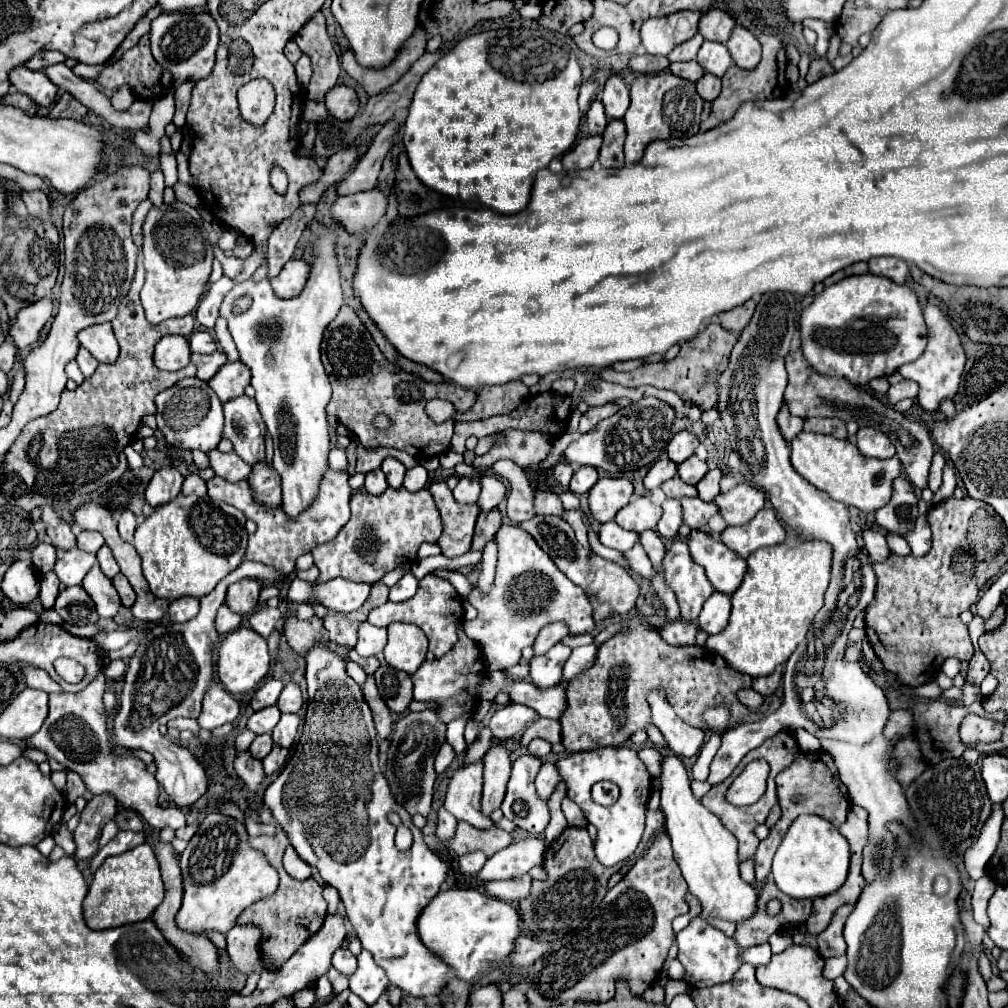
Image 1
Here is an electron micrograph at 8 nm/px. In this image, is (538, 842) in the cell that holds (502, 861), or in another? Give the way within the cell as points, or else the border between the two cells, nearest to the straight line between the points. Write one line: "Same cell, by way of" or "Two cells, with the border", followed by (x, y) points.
Same cell, by way of (520, 851)

